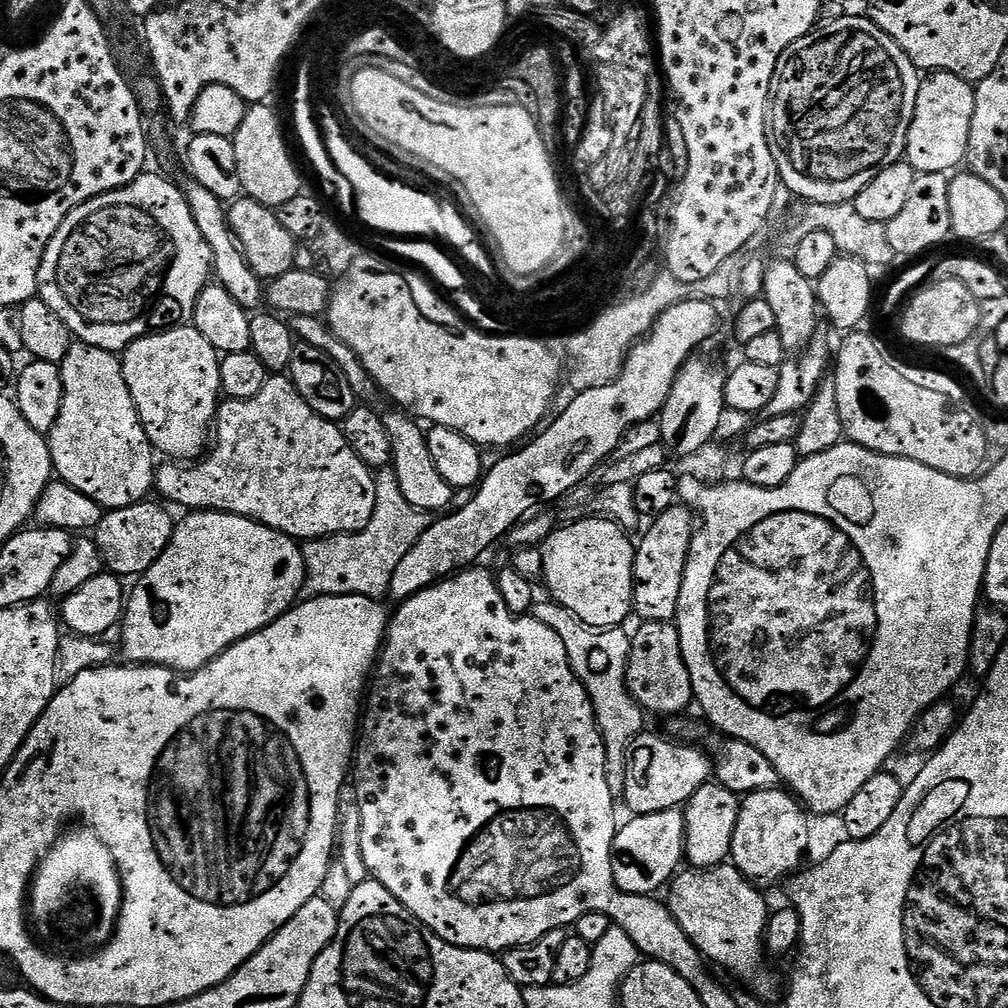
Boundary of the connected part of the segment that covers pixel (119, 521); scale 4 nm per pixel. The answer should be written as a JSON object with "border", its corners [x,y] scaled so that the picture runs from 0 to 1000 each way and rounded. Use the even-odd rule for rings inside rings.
{"border":[[[140,498],[125,504],[104,507],[99,523],[94,525],[93,537],[99,547],[102,563],[112,571],[138,573],[165,546],[175,528],[176,517],[163,504],[152,498]]]}

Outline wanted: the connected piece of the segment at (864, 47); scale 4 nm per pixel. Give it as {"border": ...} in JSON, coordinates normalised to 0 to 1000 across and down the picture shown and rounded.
{"border":[[[841,14],[836,20],[826,20],[816,26],[817,29],[814,27],[785,44],[776,54],[766,78],[766,94],[762,112],[762,144],[768,153],[768,161],[772,165],[775,184],[779,188],[783,187],[788,193],[803,198],[803,203],[806,204],[840,202],[848,199],[852,190],[859,188],[859,185],[863,185],[863,181],[867,181],[867,177],[871,177],[871,173],[875,169],[879,169],[884,163],[894,162],[898,158],[897,144],[901,133],[901,124],[907,117],[907,105],[911,101],[911,89],[915,78],[909,64],[891,46],[891,42],[887,42],[887,38],[879,35],[860,15],[845,16],[845,14]]]}

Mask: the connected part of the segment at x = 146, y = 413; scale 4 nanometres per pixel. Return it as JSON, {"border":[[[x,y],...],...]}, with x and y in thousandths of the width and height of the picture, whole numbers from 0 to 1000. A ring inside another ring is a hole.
{"border":[[[193,323],[148,331],[123,346],[123,374],[139,418],[152,445],[164,448],[168,457],[194,458],[203,451],[208,440],[206,428],[211,428],[220,404],[219,356],[219,350],[200,335]]]}

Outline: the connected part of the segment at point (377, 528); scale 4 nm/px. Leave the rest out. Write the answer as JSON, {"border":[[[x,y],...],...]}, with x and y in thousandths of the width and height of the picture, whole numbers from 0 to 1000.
{"border":[[[385,466],[378,467],[373,472],[373,505],[369,516],[359,527],[320,536],[307,536],[301,541],[305,590],[310,593],[314,591],[384,592],[395,558],[399,558],[399,554],[409,545],[414,534],[421,529],[422,523],[422,513],[403,498],[403,494],[397,489],[397,479],[392,471]]]}

